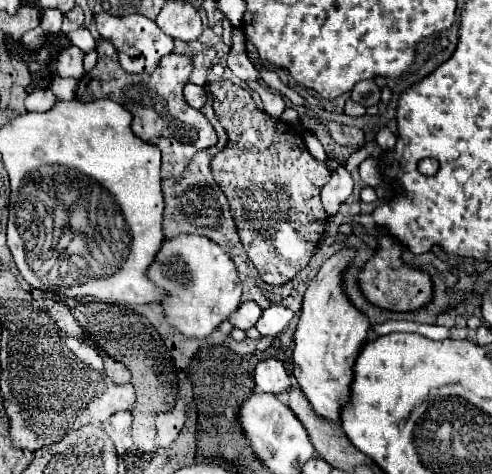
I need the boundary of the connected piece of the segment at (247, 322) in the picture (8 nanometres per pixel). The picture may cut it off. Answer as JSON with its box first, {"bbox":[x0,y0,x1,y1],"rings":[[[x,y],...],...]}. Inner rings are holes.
{"bbox":[228,302,262,330],"rings":[[[244,302],[244,304],[240,304],[238,310],[228,318],[228,322],[230,322],[234,328],[248,330],[248,328],[252,328],[252,326],[258,322],[260,314],[262,314],[262,310],[260,310],[260,306],[258,306],[256,302]]]}

